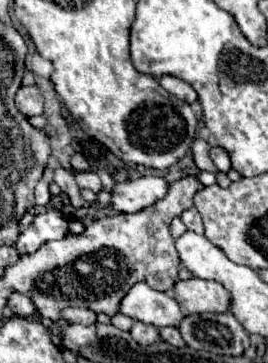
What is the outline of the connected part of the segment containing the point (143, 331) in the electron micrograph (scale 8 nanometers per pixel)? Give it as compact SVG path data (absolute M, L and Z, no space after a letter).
M134 321L132 329L130 329L130 335L132 335L132 339L138 341L138 345L142 345L142 347L160 343L158 329L156 329L154 325L144 325L144 323L140 323L140 321Z

